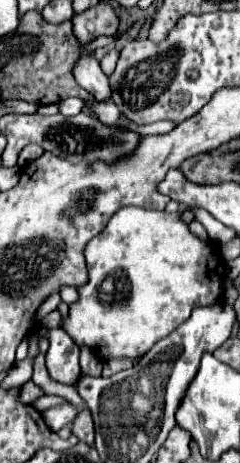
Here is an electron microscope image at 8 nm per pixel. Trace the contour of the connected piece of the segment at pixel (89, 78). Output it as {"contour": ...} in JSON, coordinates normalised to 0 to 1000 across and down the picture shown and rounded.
{"contour":[[[383,114],[333,119],[333,127],[308,136],[300,145],[308,171],[333,188],[350,188],[375,205],[392,205],[392,214],[408,218],[458,218],[458,184],[450,184],[450,166],[425,153],[408,127]]]}

